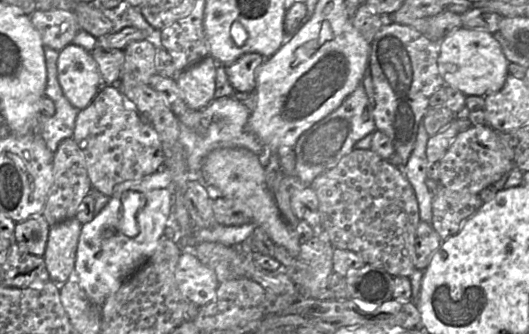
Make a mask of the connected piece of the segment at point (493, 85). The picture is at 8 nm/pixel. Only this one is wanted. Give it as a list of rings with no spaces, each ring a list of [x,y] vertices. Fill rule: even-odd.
[[[459,28],[439,42],[438,69],[444,83],[465,96],[488,96],[502,89],[508,76],[508,65],[500,44],[490,33]]]

